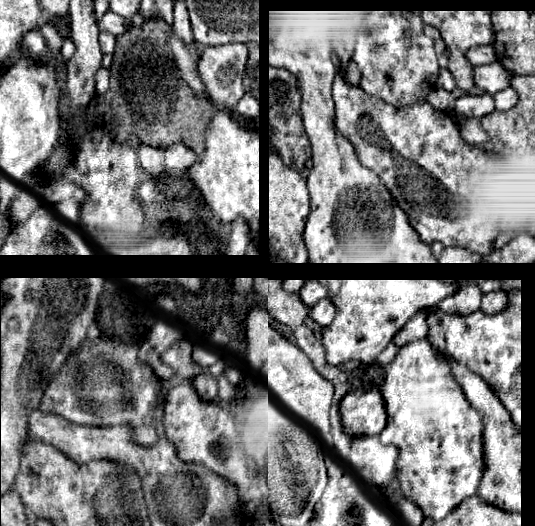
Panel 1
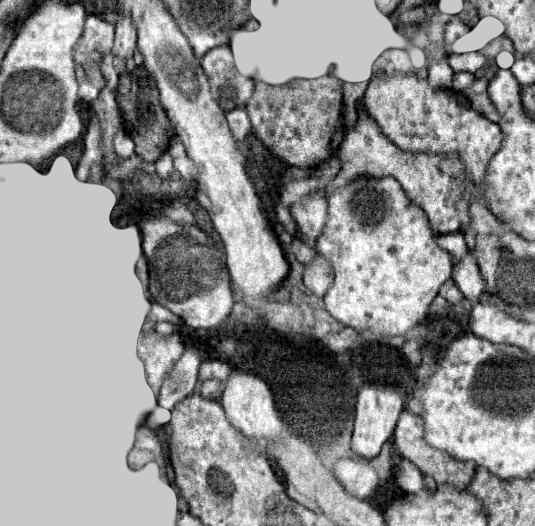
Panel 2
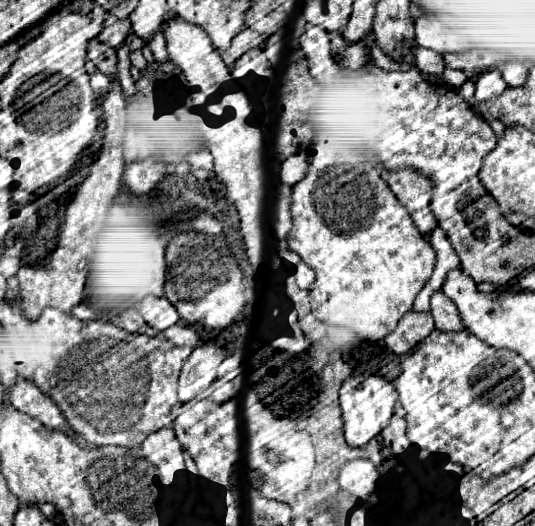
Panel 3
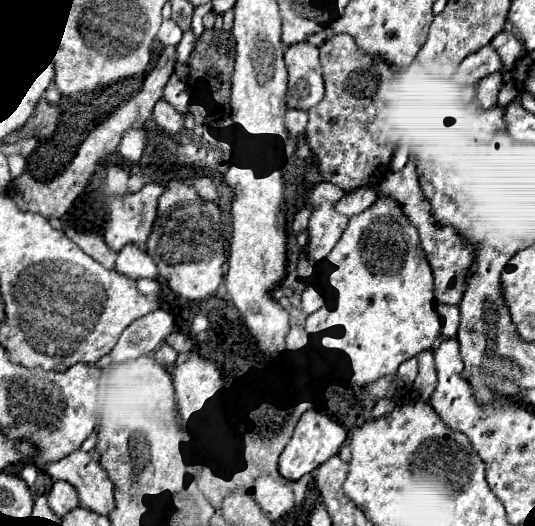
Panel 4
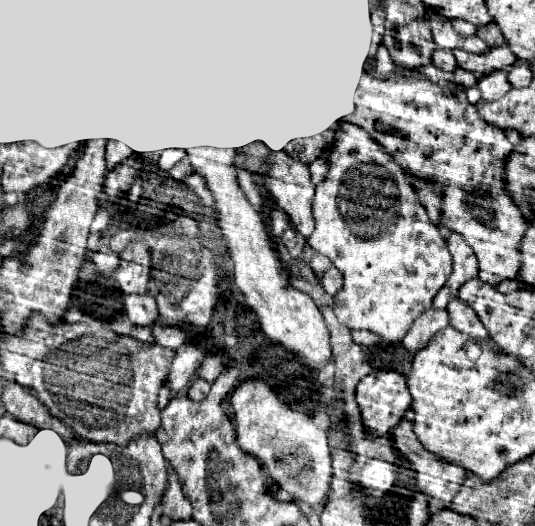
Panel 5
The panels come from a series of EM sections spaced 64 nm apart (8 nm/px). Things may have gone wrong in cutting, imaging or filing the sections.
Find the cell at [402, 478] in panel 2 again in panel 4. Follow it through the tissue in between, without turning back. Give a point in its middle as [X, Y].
[320, 524]

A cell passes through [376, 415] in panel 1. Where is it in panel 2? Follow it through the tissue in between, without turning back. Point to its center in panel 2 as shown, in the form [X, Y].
[377, 411]

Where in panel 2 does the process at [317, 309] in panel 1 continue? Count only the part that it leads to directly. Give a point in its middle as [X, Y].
[319, 276]

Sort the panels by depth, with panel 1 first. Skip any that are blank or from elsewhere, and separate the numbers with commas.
1, 5, 3, 4, 2

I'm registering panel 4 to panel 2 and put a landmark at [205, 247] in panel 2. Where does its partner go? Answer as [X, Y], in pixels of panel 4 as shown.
[216, 224]

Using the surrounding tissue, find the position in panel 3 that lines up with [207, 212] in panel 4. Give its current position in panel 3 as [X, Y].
[214, 242]

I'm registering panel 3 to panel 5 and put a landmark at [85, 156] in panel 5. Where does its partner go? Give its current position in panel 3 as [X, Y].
[102, 158]

